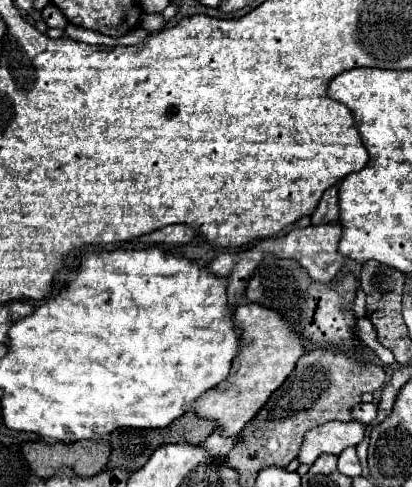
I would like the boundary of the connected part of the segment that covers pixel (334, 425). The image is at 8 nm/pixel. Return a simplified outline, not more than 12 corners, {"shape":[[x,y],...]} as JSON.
{"shape":[[325,422],[307,432],[297,454],[341,454],[363,440],[361,422]]}

